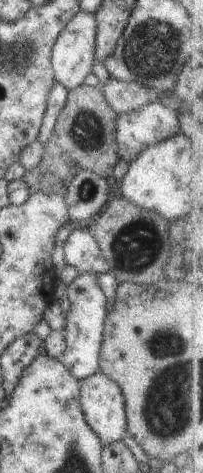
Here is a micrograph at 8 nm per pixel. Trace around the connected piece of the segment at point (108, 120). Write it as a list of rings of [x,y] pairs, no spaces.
[[[88,85],[81,86],[67,93],[67,103],[62,109],[60,116],[58,117],[52,137],[45,144],[45,155],[43,161],[40,163],[40,171],[44,175],[24,175],[22,180],[28,184],[31,193],[44,191],[46,193],[56,192],[60,196],[65,196],[65,193],[59,193],[60,183],[66,181],[70,183],[70,179],[73,179],[73,175],[70,175],[68,171],[68,165],[74,161],[78,167],[82,167],[82,170],[88,172],[94,171],[99,177],[108,180],[113,175],[113,170],[116,163],[119,162],[119,155],[117,153],[116,129],[115,123],[117,121],[117,114],[110,109],[106,99],[104,98],[103,91],[98,87],[90,87]]]

